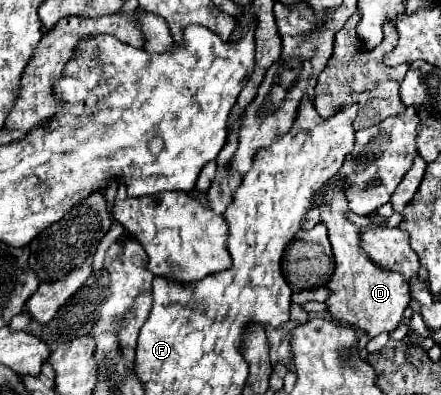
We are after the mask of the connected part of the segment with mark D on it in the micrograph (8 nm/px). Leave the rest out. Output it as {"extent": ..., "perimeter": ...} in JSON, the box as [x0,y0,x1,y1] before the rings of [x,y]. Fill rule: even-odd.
{"extent":[321,182,411,338],"perimeter":[[[329,182],[327,186],[327,206],[321,208],[321,222],[329,230],[329,242],[335,256],[335,272],[327,284],[331,290],[327,304],[327,312],[339,324],[349,324],[353,328],[361,328],[367,332],[369,338],[375,338],[381,332],[393,332],[399,322],[403,320],[403,312],[411,302],[409,284],[397,272],[387,272],[373,264],[359,244],[357,228],[345,218],[347,210],[347,196],[337,182]]]}

